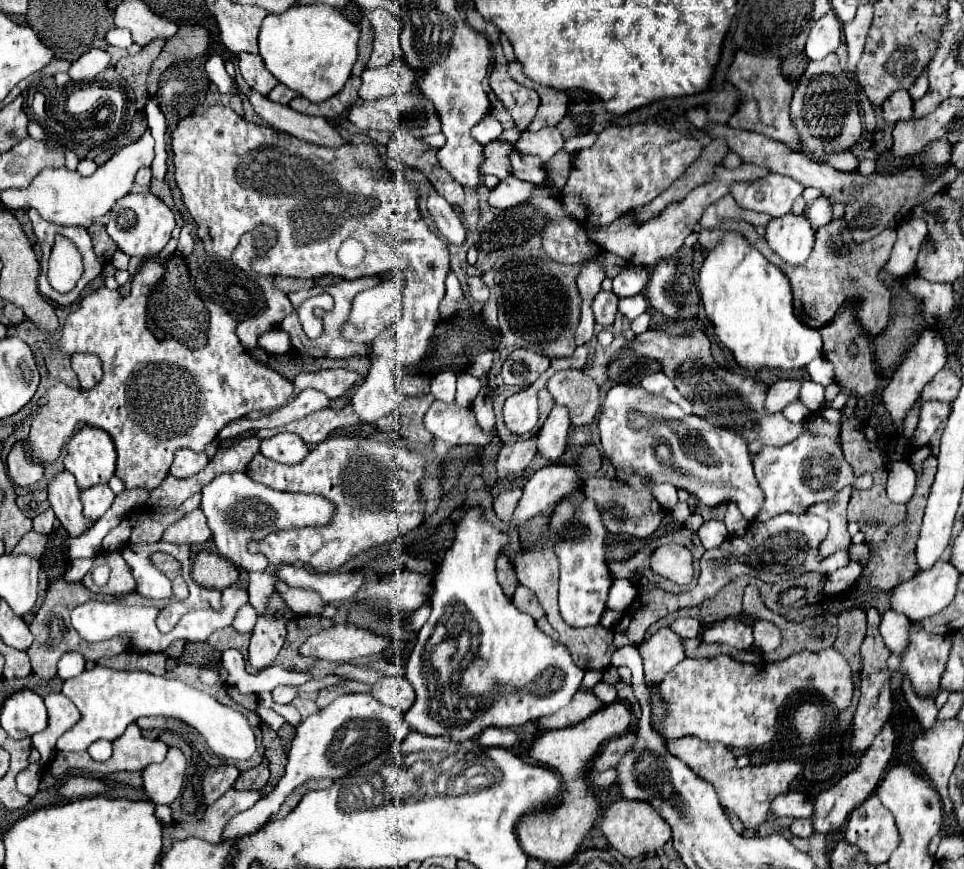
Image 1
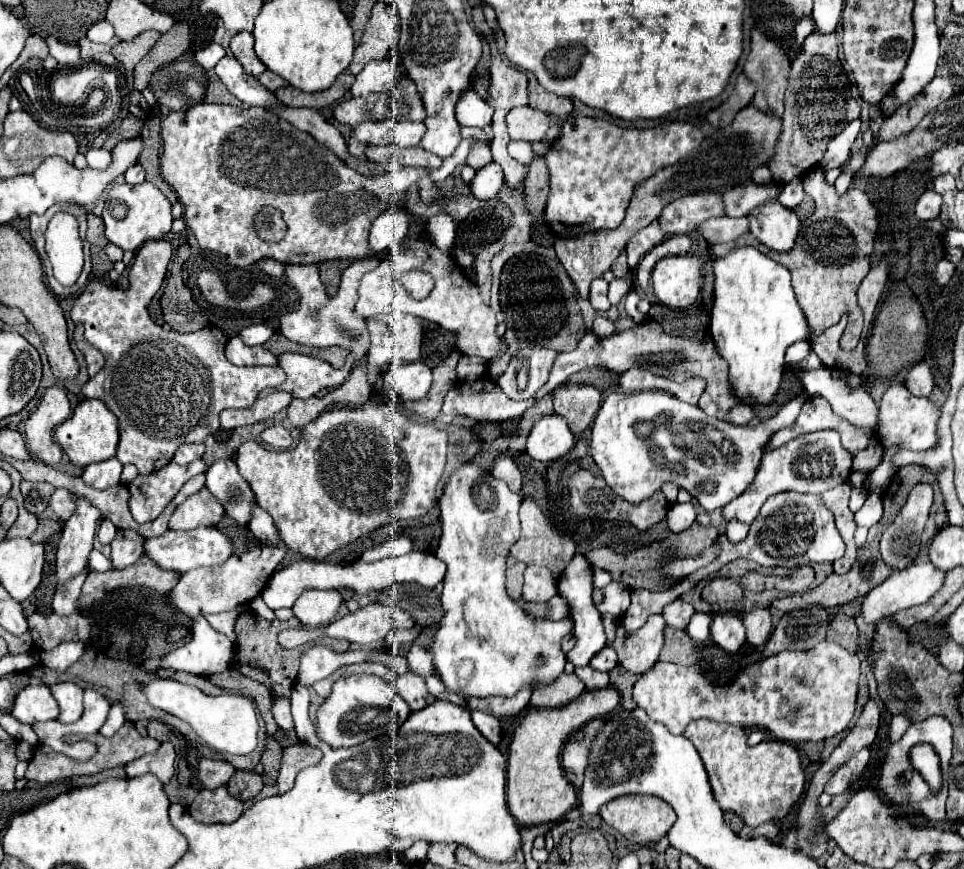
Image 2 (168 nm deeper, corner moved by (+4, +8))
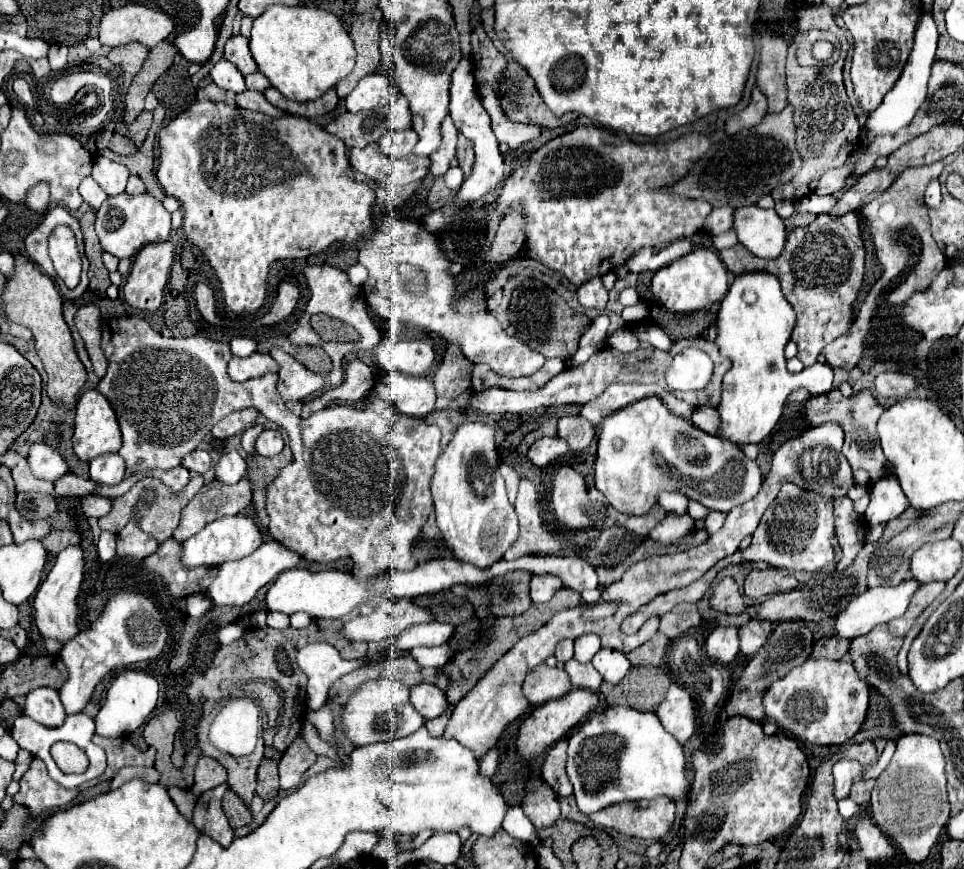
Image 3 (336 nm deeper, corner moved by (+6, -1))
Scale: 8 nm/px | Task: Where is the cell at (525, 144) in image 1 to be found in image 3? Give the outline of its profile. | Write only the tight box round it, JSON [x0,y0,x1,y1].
[480,86,540,150]

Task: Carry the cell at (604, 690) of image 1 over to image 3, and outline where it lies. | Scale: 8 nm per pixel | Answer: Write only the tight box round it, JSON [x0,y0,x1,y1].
[566,660,602,692]

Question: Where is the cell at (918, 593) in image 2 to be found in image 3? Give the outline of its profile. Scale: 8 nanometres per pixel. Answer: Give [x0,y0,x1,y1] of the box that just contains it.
[836,580,920,638]

